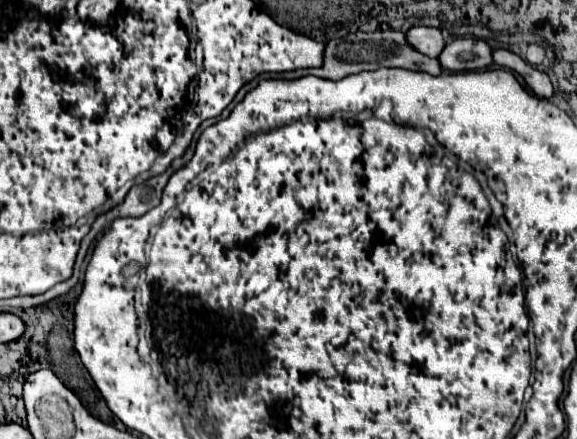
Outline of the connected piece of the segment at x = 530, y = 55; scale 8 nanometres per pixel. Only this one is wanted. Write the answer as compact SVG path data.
M528 46L528 50L526 50L526 60L532 64L532 66L540 66L542 62L544 62L544 58L546 58L546 50L542 48L542 46Z

